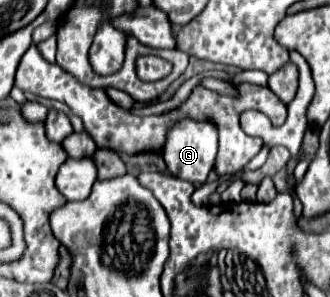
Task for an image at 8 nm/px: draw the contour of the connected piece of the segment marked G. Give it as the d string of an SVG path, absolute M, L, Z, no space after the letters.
M182 117L180 121L176 121L176 125L168 129L166 145L162 149L166 167L170 169L170 173L178 179L198 183L198 185L206 183L210 169L214 167L216 153L218 153L218 133L216 133L216 125L212 125L208 117L204 117L204 121L200 123L192 121L190 117Z

